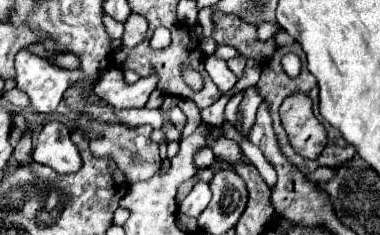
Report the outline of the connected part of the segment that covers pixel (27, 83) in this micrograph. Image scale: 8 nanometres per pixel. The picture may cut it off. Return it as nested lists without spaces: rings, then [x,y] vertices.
[[[26,49],[16,55],[16,87],[28,95],[36,113],[54,113],[70,83],[80,79],[82,73],[52,65]]]

